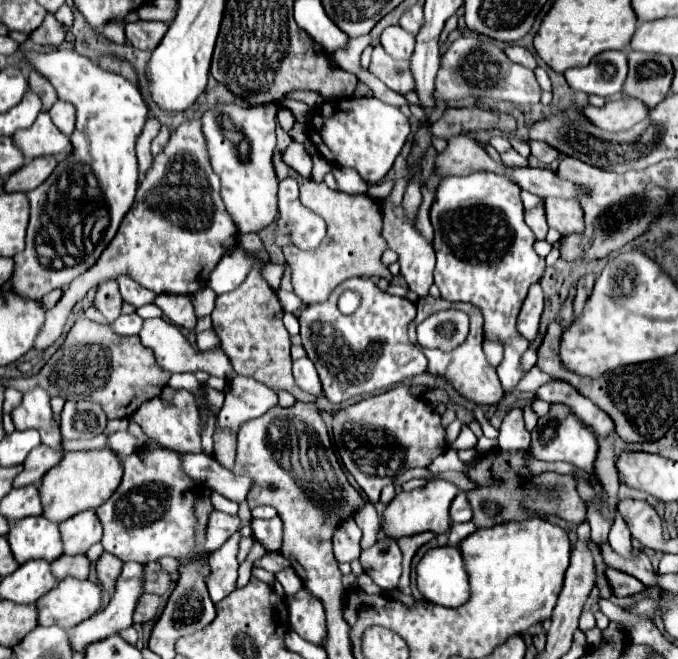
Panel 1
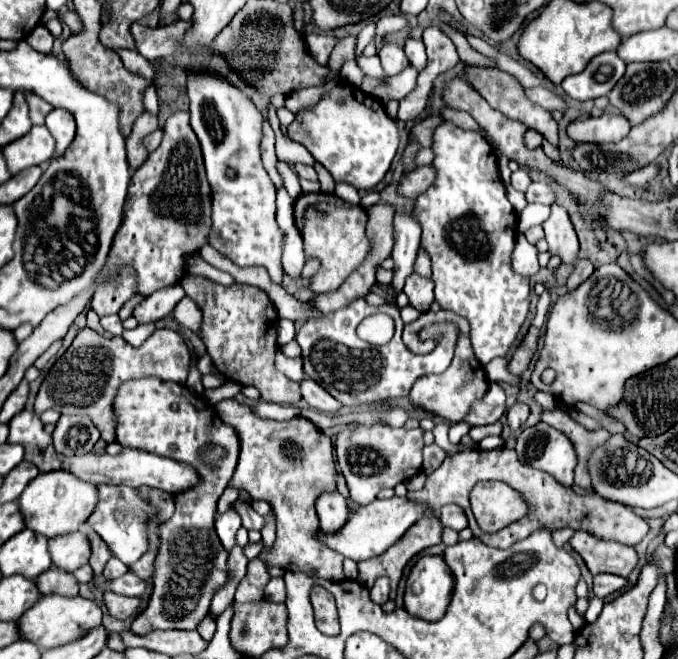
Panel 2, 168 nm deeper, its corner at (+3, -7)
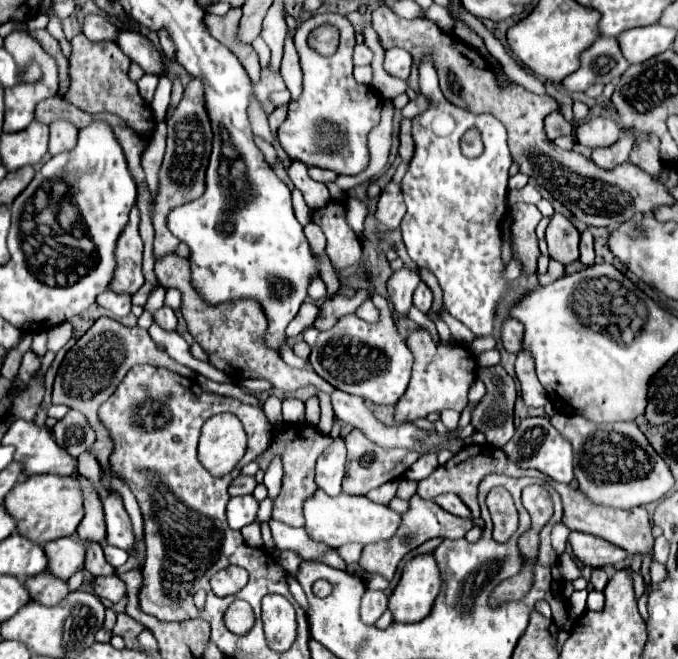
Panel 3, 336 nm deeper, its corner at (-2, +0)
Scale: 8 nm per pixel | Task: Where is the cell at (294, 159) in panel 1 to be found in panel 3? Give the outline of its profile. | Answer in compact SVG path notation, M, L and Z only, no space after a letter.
M309 166L309 176L313 178L313 180L317 180L317 182L333 182L335 178L337 178L337 174L335 172L331 172L331 170L321 170L321 168L317 168L317 166Z

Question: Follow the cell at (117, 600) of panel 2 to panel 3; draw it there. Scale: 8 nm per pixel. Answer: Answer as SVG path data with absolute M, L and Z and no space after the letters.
M105 576L105 578L95 578L93 582L93 590L97 596L117 604L121 598L127 596L127 588L125 588L125 582L121 578L113 578L113 576Z

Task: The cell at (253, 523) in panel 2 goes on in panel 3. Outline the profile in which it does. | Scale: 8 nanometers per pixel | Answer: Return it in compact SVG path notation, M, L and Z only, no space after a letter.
M237 476L231 486L229 486L229 496L245 496L245 494L253 494L257 482L253 476Z

